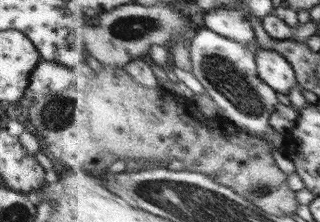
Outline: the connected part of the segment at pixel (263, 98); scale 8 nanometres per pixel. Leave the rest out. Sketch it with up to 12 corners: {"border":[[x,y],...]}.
{"border":[[206,27],[192,73],[249,134],[274,132],[277,91],[259,76],[258,43]]}

